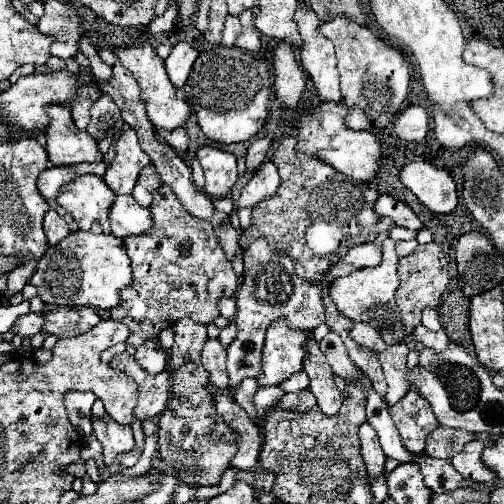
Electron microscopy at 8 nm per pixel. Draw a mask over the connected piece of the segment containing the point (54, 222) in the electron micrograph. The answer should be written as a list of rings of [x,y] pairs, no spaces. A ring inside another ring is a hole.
[[[50,209],[44,217],[44,231],[46,231],[46,237],[48,237],[50,245],[58,245],[64,237],[70,235],[64,217],[54,209]]]

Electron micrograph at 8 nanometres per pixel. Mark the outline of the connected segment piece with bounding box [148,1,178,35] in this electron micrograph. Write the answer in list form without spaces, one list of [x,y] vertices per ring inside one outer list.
[[[170,1],[168,7],[166,7],[166,11],[164,11],[160,17],[156,17],[156,19],[148,25],[148,29],[150,29],[154,35],[168,33],[168,31],[172,31],[172,27],[174,27],[176,15],[178,15],[178,5],[176,5],[176,1]]]

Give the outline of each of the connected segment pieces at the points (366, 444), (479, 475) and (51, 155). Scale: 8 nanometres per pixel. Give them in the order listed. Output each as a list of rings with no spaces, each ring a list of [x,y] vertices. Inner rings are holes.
[[[364,423],[360,427],[360,441],[362,441],[362,457],[364,457],[364,463],[368,467],[368,475],[372,479],[380,477],[384,473],[384,463],[386,463],[386,455],[382,453],[382,447],[380,447],[380,441],[378,441],[378,435],[376,431],[372,429],[370,423]]]
[[[478,439],[468,441],[464,445],[464,449],[452,457],[452,467],[466,479],[466,481],[474,481],[474,483],[492,483],[496,477],[494,473],[490,473],[490,469],[486,469],[486,465],[482,465],[482,449],[490,445],[490,443],[482,443]]]
[[[46,105],[46,113],[50,117],[46,129],[46,153],[52,165],[76,165],[104,159],[96,141],[86,135],[86,131],[76,129],[66,105]]]

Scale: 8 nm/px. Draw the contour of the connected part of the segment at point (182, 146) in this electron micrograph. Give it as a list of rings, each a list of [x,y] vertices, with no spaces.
[[[154,127],[154,133],[160,139],[164,139],[174,151],[188,151],[188,137],[186,137],[186,133],[184,133],[182,127],[178,127],[174,131],[166,131],[166,129],[156,129]]]

